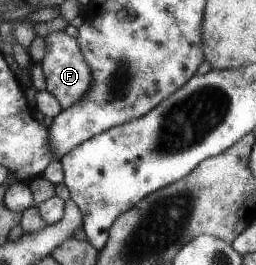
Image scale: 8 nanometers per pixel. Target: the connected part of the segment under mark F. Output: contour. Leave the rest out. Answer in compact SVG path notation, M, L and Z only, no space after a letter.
M62 30L45 37L47 51L42 61L48 79L48 90L53 92L62 103L64 110L75 105L87 92L93 81L93 70L84 56L79 40L65 35Z

